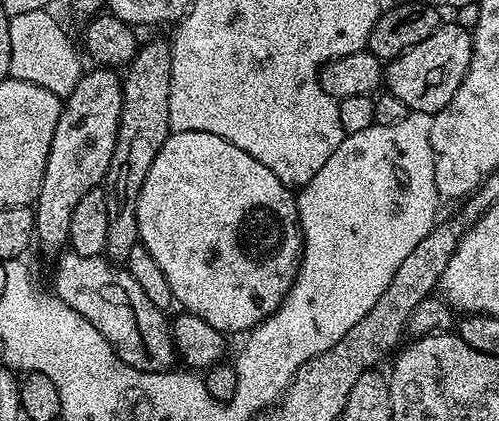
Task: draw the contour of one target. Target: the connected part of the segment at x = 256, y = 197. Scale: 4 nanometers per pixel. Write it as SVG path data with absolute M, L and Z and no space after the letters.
M175 131L166 138L160 153L156 153L156 161L152 161L148 177L144 177L144 185L138 198L138 238L141 246L146 247L152 253L152 257L156 257L156 265L164 269L168 285L172 285L177 306L183 312L199 315L208 325L212 325L212 329L223 333L249 332L259 323L263 323L269 315L273 315L274 310L290 292L302 258L302 229L298 226L298 205L291 188L282 183L280 177L276 177L276 173L268 169L268 165L260 165L256 157L244 153L244 149L236 149L232 141L224 141L224 137L216 137L216 133L203 131Z

